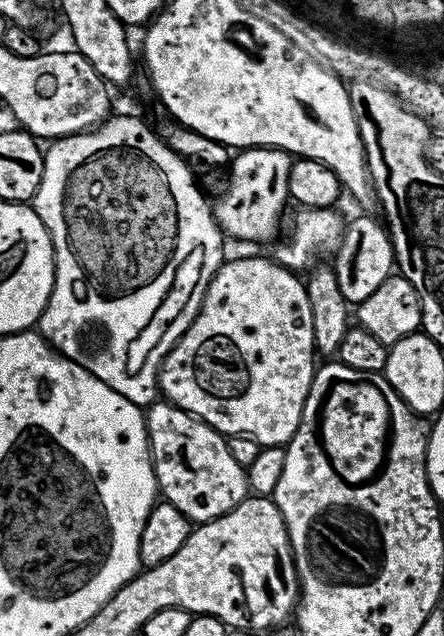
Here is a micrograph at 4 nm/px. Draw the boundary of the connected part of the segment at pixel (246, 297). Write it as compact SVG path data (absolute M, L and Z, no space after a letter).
M245 256L242 260L226 259L224 263L216 269L217 272L213 277L208 277L204 285L205 297L201 300L201 309L197 312L197 317L189 324L189 329L182 334L177 340L177 345L170 350L165 356L165 361L161 364L161 373L158 374L156 383L159 385L161 392L168 403L173 404L176 408L182 408L184 412L190 412L198 420L204 420L206 424L226 437L231 436L249 436L262 446L284 446L295 434L295 430L301 421L303 406L307 402L307 394L311 390L311 382L315 371L313 356L315 349L313 342L313 326L311 314L311 302L308 300L308 290L303 280L300 280L296 271L284 268L272 258L264 260L261 256Z

